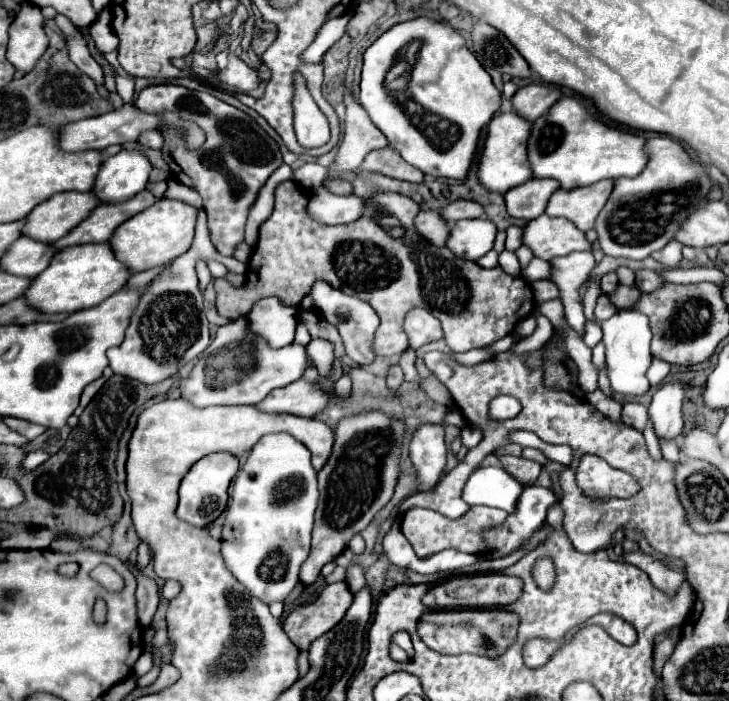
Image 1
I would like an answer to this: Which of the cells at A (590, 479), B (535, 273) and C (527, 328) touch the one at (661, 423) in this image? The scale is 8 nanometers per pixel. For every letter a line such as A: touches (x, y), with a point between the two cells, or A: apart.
A: apart
B: apart
C: apart

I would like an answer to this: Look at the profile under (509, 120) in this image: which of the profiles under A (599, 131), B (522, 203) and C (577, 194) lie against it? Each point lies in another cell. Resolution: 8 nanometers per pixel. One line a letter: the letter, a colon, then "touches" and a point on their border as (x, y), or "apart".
A: touches (526, 151)
B: touches (518, 185)
C: apart

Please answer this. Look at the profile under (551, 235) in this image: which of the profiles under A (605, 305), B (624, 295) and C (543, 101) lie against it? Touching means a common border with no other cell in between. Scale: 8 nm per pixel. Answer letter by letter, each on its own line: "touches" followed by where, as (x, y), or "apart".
A: apart
B: apart
C: apart

